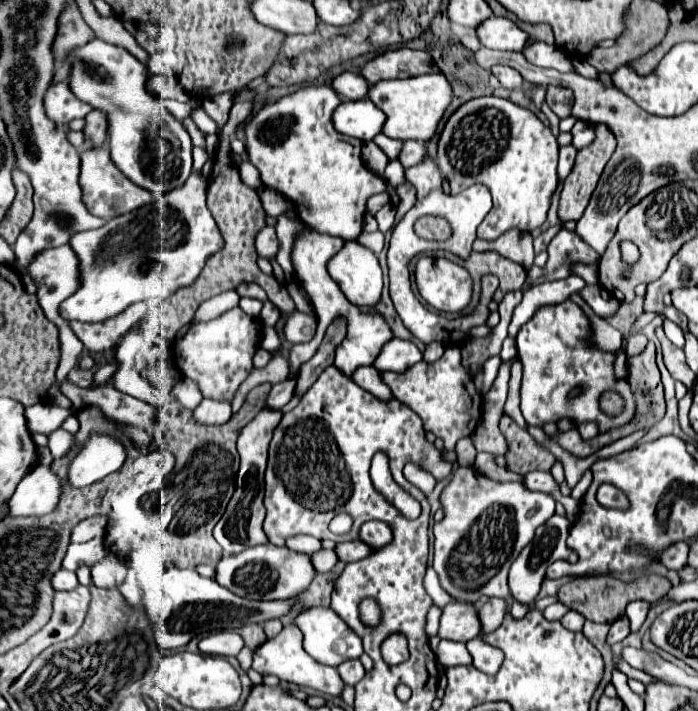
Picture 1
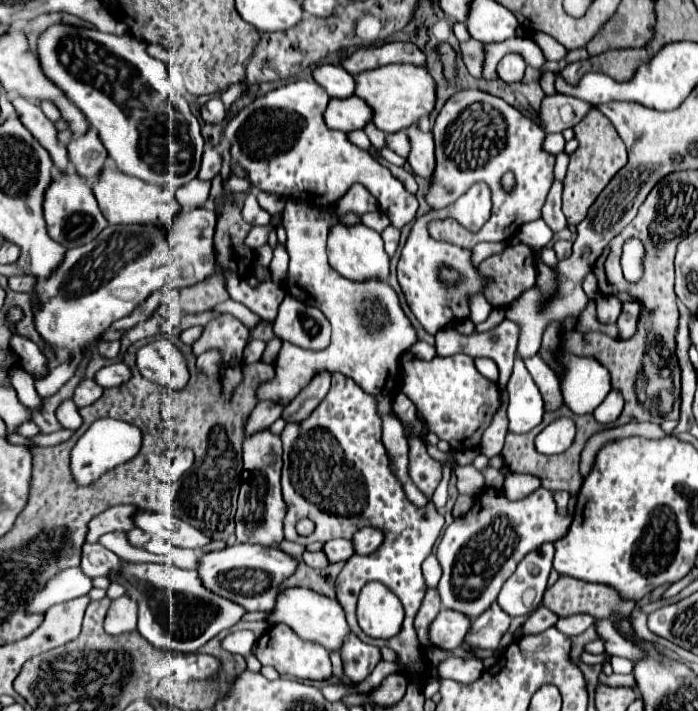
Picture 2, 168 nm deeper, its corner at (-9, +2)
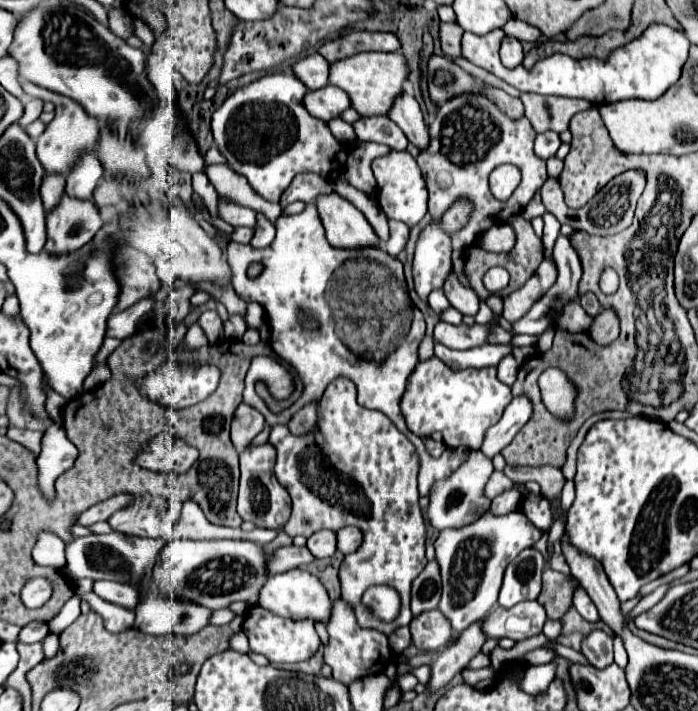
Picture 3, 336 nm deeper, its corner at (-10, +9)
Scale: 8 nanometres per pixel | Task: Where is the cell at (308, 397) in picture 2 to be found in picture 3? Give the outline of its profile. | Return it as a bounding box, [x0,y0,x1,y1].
[289,405,317,435]

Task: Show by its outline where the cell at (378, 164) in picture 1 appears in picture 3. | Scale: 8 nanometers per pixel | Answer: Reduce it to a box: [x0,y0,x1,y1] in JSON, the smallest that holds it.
[417,93,547,251]

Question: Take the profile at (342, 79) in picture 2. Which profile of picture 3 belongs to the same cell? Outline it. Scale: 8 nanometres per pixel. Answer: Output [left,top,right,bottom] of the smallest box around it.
[291,53,329,89]

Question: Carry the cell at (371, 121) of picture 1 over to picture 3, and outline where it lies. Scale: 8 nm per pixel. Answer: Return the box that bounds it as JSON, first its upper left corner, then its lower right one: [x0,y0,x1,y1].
[303,85,351,121]

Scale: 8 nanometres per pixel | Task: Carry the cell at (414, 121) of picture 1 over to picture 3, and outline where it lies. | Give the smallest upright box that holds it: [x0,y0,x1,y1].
[329,51,409,117]

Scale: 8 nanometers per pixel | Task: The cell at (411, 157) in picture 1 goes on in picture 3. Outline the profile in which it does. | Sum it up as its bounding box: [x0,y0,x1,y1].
[353,115,409,151]

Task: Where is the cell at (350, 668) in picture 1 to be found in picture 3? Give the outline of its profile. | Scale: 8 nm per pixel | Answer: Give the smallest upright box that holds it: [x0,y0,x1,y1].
[323,599,393,685]

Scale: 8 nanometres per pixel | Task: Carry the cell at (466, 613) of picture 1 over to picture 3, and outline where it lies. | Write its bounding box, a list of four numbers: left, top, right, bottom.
[409,609,451,651]

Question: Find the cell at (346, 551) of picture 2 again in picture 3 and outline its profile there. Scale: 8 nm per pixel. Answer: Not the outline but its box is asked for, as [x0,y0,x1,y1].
[307,531,335,559]

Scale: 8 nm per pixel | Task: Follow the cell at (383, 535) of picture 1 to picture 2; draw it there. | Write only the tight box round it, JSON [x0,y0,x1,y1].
[352,526,384,554]

